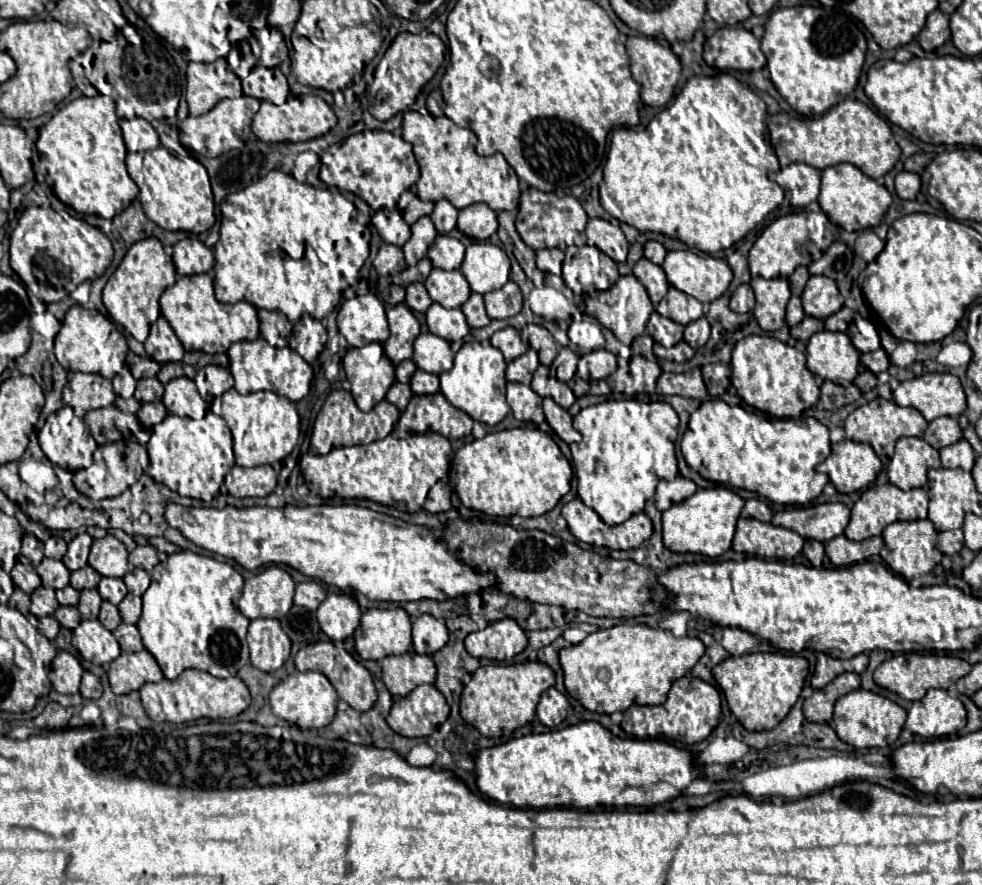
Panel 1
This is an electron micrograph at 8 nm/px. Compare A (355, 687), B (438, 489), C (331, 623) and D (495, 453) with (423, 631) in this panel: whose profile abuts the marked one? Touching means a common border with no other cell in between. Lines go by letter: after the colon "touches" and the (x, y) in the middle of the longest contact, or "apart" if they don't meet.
A: apart
B: apart
C: apart
D: apart

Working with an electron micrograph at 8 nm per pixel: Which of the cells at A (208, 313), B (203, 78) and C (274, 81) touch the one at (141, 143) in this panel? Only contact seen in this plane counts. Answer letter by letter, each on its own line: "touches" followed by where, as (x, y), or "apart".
A: apart
B: apart
C: apart

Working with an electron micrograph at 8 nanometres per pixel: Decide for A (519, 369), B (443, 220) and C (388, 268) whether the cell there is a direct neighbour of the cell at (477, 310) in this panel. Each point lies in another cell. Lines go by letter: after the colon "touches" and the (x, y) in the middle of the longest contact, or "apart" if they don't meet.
A: apart
B: apart
C: apart

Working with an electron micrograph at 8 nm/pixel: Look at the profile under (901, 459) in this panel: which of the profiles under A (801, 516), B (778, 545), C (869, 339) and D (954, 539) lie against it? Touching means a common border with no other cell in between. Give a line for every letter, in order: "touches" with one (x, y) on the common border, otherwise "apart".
A: apart
B: apart
C: apart
D: apart

